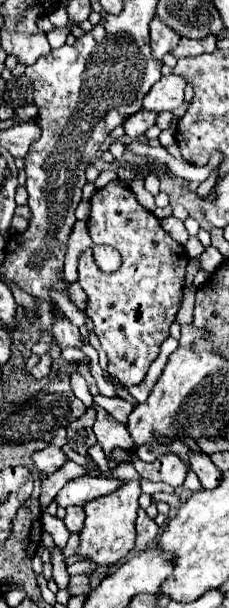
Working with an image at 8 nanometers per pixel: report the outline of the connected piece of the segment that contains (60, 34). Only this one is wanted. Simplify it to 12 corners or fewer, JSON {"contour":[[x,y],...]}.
{"contour":[[70,23],[64,28],[48,31],[51,47],[58,48],[66,43]]}

